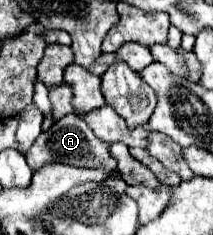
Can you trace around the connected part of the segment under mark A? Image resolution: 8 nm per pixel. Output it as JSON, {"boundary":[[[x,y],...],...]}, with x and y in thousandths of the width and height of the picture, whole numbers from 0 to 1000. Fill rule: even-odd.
{"boundary":[[[362,489],[296,498],[277,523],[249,523],[221,557],[202,557],[155,609],[155,626],[136,634],[136,651],[117,660],[117,677],[146,728],[183,728],[221,694],[315,694],[352,711],[465,711],[502,728],[540,719],[540,677],[512,660],[512,609],[465,600],[418,549],[418,532]]]}

